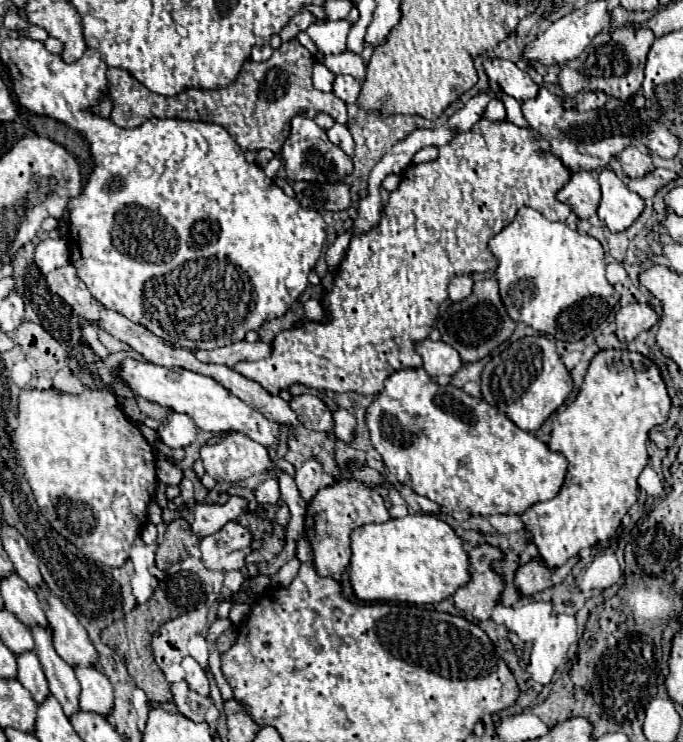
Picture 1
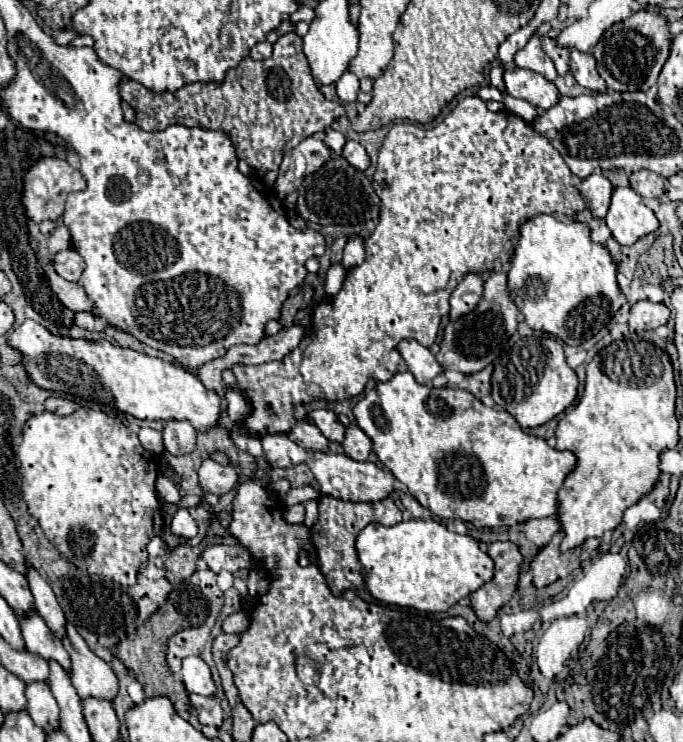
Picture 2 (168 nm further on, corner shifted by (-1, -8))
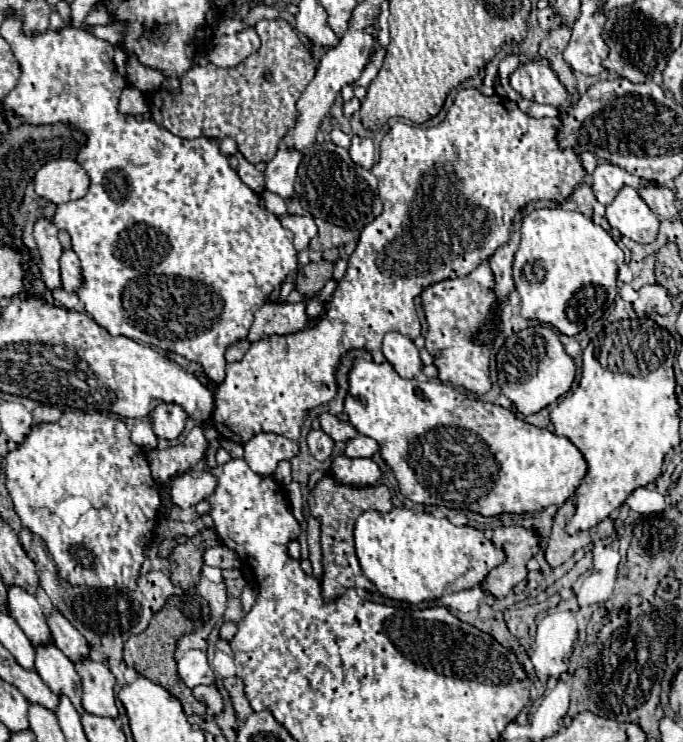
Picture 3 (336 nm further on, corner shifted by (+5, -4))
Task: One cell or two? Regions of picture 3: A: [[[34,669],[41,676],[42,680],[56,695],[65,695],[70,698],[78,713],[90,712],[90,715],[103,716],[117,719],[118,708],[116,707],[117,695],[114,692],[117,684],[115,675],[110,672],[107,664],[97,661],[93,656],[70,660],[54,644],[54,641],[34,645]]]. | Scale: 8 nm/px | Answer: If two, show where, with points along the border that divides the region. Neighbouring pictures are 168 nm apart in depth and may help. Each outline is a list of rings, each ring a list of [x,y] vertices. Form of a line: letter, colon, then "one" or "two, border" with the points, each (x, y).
A: two, border (73, 661), (75, 672), (80, 681), (80, 703), (85, 710)

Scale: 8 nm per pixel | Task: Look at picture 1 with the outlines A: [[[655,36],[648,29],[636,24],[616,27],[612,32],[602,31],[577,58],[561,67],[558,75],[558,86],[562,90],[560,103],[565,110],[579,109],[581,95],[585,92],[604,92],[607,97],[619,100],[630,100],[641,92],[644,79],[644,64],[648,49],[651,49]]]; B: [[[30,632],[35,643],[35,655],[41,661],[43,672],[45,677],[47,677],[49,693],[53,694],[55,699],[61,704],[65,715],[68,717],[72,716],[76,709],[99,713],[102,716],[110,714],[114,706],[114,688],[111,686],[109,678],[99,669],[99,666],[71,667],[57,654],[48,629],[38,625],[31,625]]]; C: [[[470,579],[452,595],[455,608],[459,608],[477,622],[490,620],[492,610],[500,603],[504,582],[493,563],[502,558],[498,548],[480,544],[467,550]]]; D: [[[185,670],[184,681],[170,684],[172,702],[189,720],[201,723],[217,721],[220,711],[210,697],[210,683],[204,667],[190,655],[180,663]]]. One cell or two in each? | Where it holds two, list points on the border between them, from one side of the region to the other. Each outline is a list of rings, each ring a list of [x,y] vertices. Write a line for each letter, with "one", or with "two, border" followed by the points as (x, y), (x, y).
A: one
B: two, border (74, 667), (73, 670), (79, 682), (78, 705), (80, 708)
C: one
D: two, border (183, 681), (192, 690), (209, 697)

